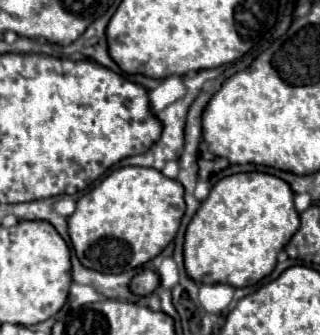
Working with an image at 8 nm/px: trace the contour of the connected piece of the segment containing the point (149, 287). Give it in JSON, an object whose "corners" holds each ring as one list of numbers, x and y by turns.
{"corners":[[143,270,139,272,137,276,133,276,133,280,129,282,129,290,135,294,135,296,147,296,151,292,155,292,159,284,159,278,153,270]]}

